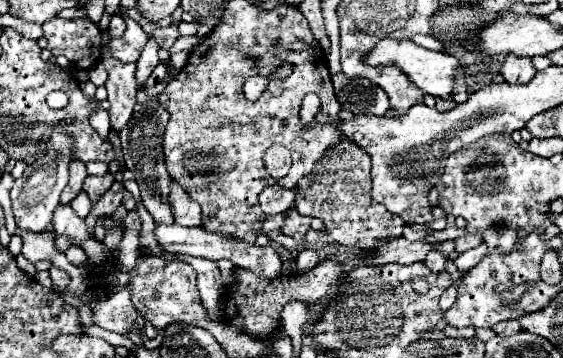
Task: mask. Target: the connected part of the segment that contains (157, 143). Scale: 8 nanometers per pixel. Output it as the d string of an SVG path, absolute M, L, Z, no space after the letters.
M151 97L145 103L135 105L135 113L133 113L131 121L119 133L121 149L123 149L123 157L125 157L125 167L129 171L133 171L135 181L141 187L141 201L149 209L149 213L153 215L157 225L175 223L173 213L171 213L171 205L169 205L171 175L165 167L165 157L163 157L163 133L165 133L167 121L169 121L167 109L157 101L157 97Z

